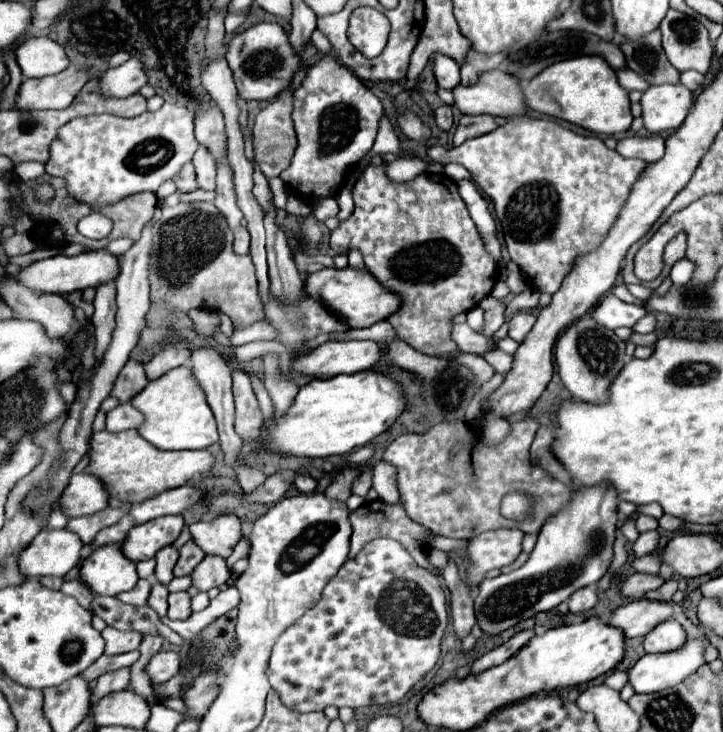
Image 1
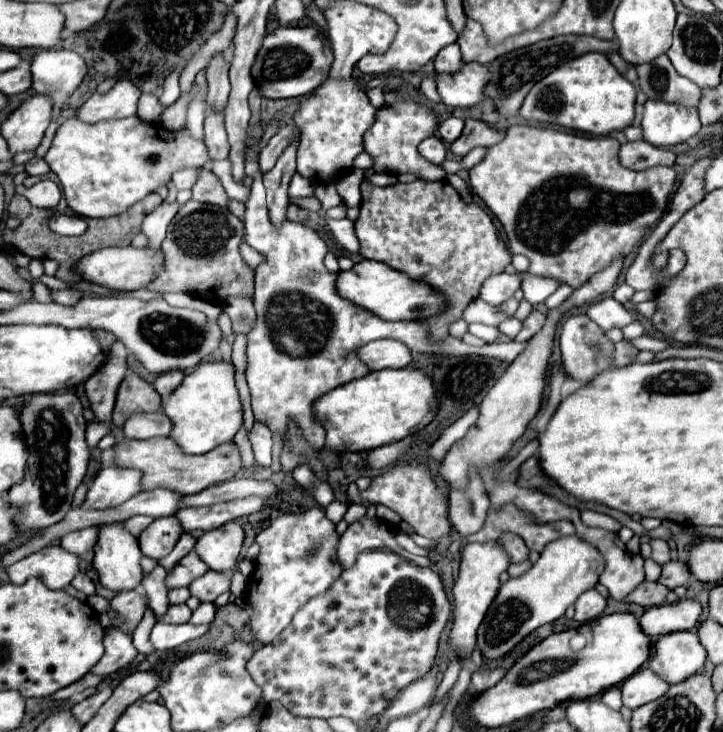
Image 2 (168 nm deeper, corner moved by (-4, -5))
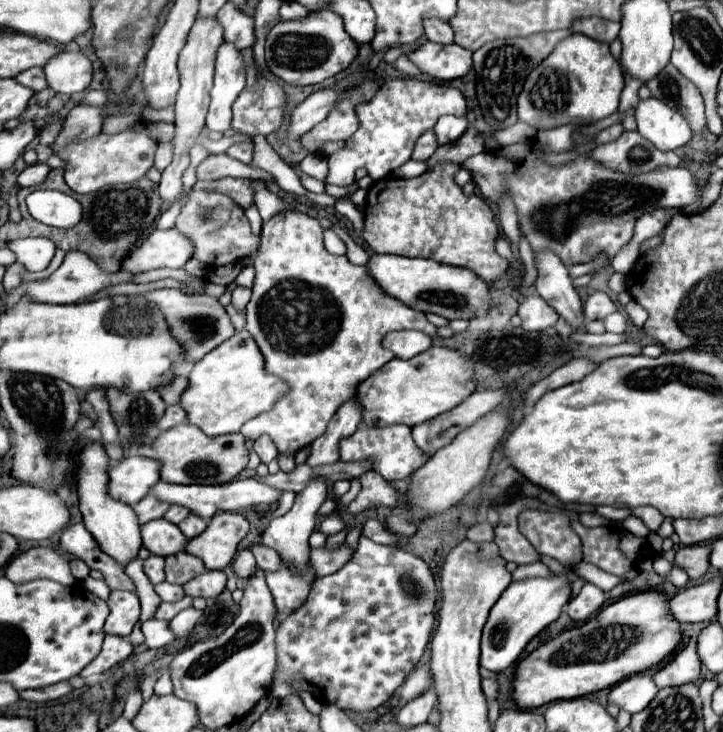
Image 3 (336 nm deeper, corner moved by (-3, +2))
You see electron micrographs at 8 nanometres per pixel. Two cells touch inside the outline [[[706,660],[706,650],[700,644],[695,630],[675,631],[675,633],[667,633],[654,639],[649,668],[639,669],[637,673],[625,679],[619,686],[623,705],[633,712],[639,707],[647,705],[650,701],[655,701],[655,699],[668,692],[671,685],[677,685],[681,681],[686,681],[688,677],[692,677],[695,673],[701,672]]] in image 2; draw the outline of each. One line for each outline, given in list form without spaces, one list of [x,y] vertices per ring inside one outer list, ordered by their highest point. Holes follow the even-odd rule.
[[[695,630],[675,631],[654,639],[649,669],[671,686],[701,672],[706,660]]]
[[[649,668],[639,669],[619,686],[623,705],[632,712],[662,697],[668,692],[668,688],[670,688],[669,682],[655,675]]]

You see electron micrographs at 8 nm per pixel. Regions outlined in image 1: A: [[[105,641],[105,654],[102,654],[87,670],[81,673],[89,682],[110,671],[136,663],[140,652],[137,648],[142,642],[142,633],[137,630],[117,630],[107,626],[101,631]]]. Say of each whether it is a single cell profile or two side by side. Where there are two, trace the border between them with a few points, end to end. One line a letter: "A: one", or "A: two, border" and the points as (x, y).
A: two, border (136, 649), (122, 653), (105, 654)

